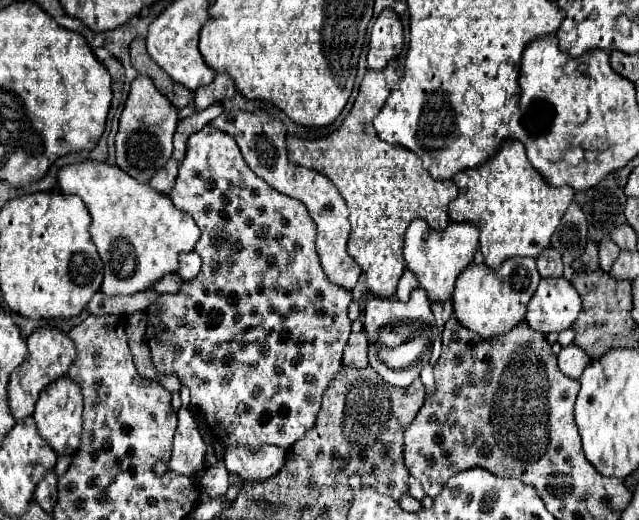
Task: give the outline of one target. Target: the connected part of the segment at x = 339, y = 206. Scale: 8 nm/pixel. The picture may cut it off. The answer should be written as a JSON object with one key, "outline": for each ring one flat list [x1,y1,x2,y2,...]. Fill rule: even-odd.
{"outline":[[230,110,230,112,224,112,218,118,214,118,214,122,210,122,210,126,230,134,236,140,246,164,254,170,254,174,258,174,262,180,266,180,274,190,278,190,294,200,300,200,308,208,310,216,314,218,314,222,318,226,316,248,318,248,318,256,320,256,326,276,330,278,330,282,338,284,346,290,352,290,358,276,362,274,362,270,354,262,354,258,350,258,350,254,346,250,348,232,350,232,346,202,340,196,334,182,330,182,330,178,326,178,322,172,294,166,286,158,286,126,280,120,276,120,268,110,256,110,256,112]]}

